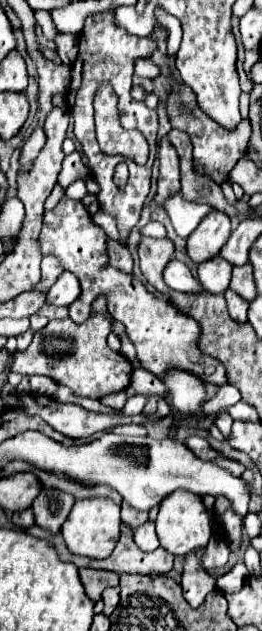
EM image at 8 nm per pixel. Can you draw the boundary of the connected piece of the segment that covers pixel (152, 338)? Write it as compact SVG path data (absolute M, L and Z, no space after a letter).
M64 196L54 210L44 212L44 226L42 226L38 244L42 254L56 256L62 268L70 270L80 280L82 292L68 306L68 316L74 322L86 322L90 316L92 300L100 294L106 294L110 314L126 326L126 334L136 346L138 362L142 368L146 368L156 376L162 376L170 366L184 366L184 368L190 368L192 372L198 372L198 376L204 376L206 382L220 384L220 386L228 382L224 364L200 350L198 340L200 340L202 328L194 318L186 316L184 312L178 312L178 308L174 308L172 302L156 298L132 274L116 270L108 264L106 232L102 232L102 228L92 222L92 216L88 214L82 202L70 200Z

